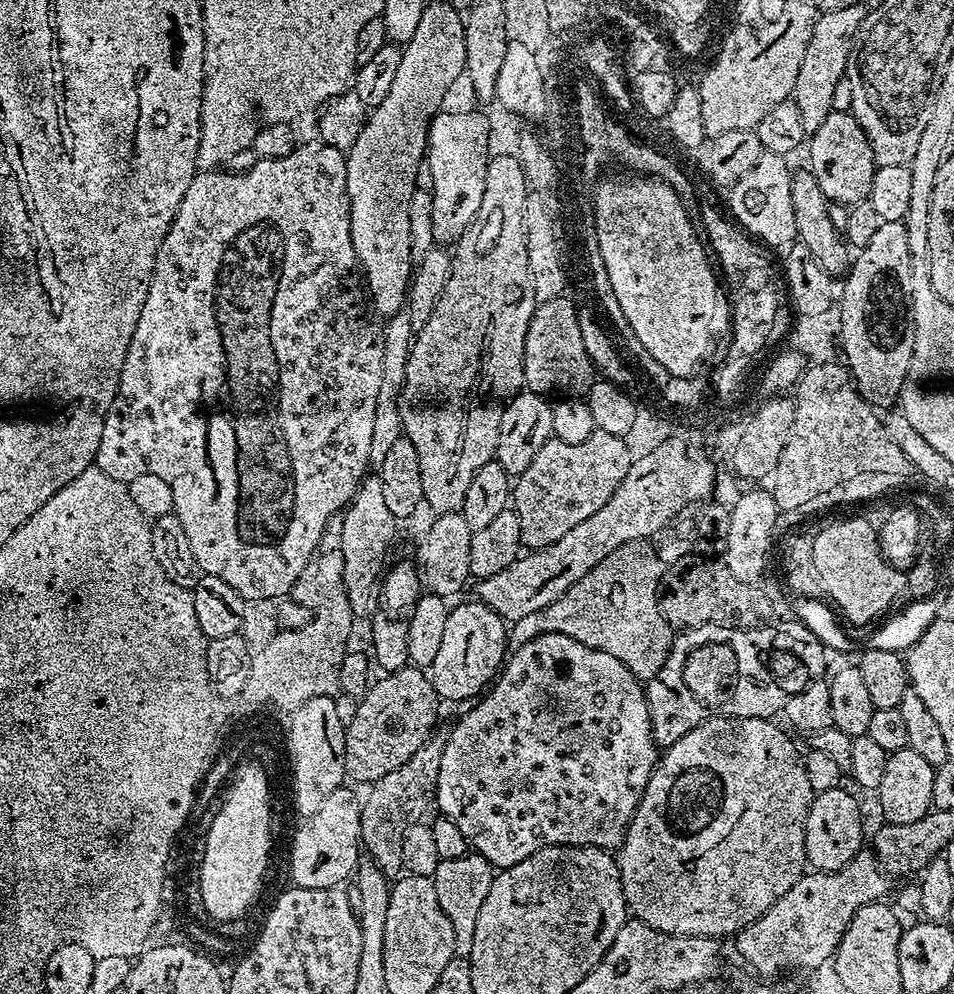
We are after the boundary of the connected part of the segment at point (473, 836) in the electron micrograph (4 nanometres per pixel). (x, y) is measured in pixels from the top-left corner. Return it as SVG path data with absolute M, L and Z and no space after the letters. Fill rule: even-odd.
M547 630L541 636L528 640L516 653L507 657L502 671L494 683L471 705L472 709L452 728L452 733L443 741L442 764L438 773L435 807L440 807L445 817L466 834L469 845L479 855L491 862L493 869L509 868L534 854L539 848L549 848L551 844L577 844L591 848L619 850L628 837L628 827L632 825L634 814L640 805L642 794L656 769L658 745L652 733L652 718L648 709L648 693L645 685L614 654L598 648L591 648L574 638Z

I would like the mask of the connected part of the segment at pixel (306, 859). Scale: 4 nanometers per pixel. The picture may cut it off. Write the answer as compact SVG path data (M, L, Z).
M342 786L322 802L318 814L301 819L300 829L292 836L292 853L288 864L292 867L291 883L297 888L335 888L355 873L361 859L360 807L361 797Z

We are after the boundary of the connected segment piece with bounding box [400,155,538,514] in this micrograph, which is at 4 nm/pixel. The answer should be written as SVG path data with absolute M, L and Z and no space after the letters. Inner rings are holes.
M518 155L493 156L486 166L486 194L482 194L482 206L473 224L461 234L454 245L452 269L450 278L446 282L446 290L442 290L442 298L438 298L438 306L434 306L434 314L415 333L410 358L406 362L406 382L402 386L400 395L400 413L404 435L414 442L414 450L418 450L418 466L422 469L422 494L424 504L433 508L433 513L461 511L466 502L466 490L470 490L470 482L474 482L474 474L482 470L482 466L489 464L496 454L498 446L498 430L502 426L502 414L509 400L516 397L516 393L525 387L524 383L524 347L530 320L536 313L537 299L532 285L530 262L526 262L526 230L522 210L526 210L526 198L530 195L524 170Z

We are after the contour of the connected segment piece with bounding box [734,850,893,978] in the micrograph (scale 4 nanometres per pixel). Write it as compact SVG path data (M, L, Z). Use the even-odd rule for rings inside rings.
M861 850L857 856L850 858L850 862L846 862L846 866L842 866L842 870L809 871L801 880L794 882L794 886L790 886L790 890L786 890L786 894L782 894L782 898L778 898L778 902L774 902L774 906L770 906L770 910L762 914L762 918L736 933L736 948L740 951L741 958L749 960L753 970L761 972L764 975L761 977L764 978L776 978L772 976L778 975L779 972L788 972L791 968L814 969L833 959L842 934L846 934L850 918L854 918L854 914L862 910L862 906L883 901L887 897L884 895L893 891L891 882L893 883L889 873L880 867L876 853L871 850Z

